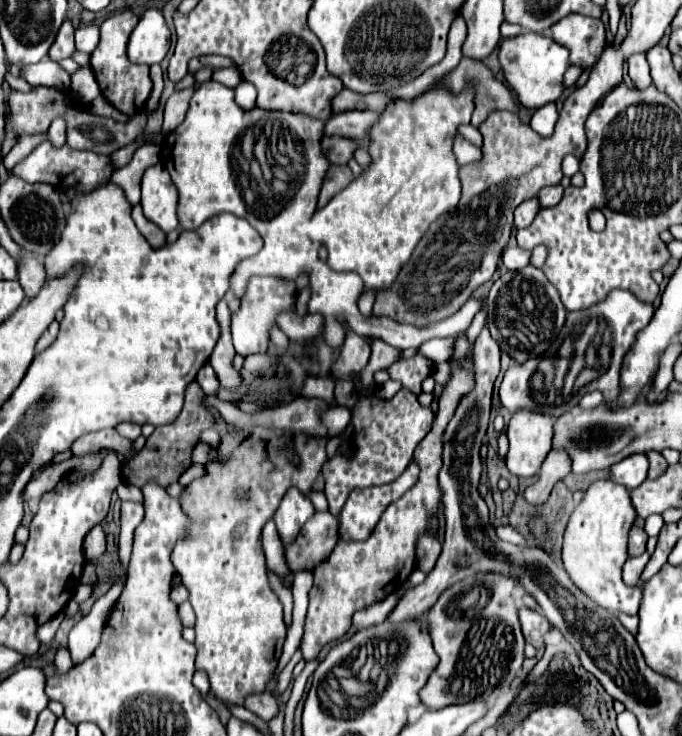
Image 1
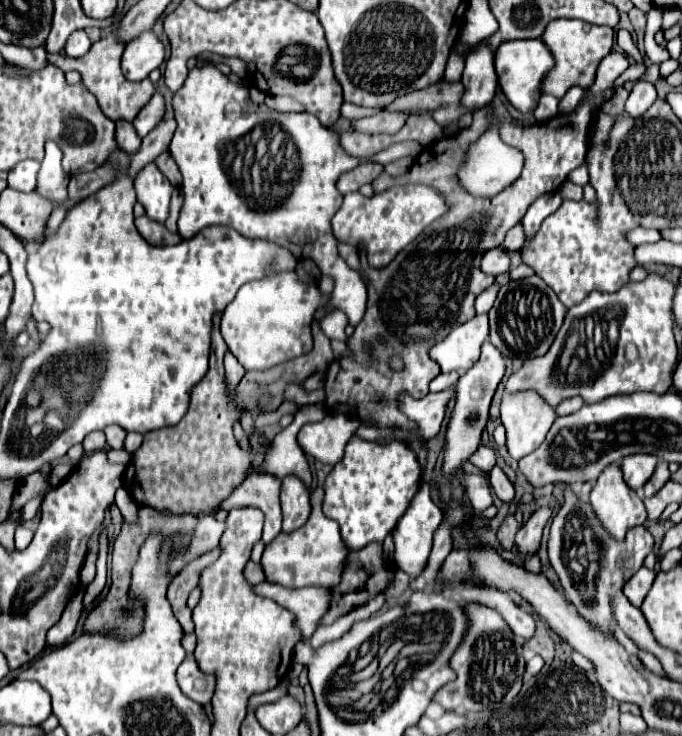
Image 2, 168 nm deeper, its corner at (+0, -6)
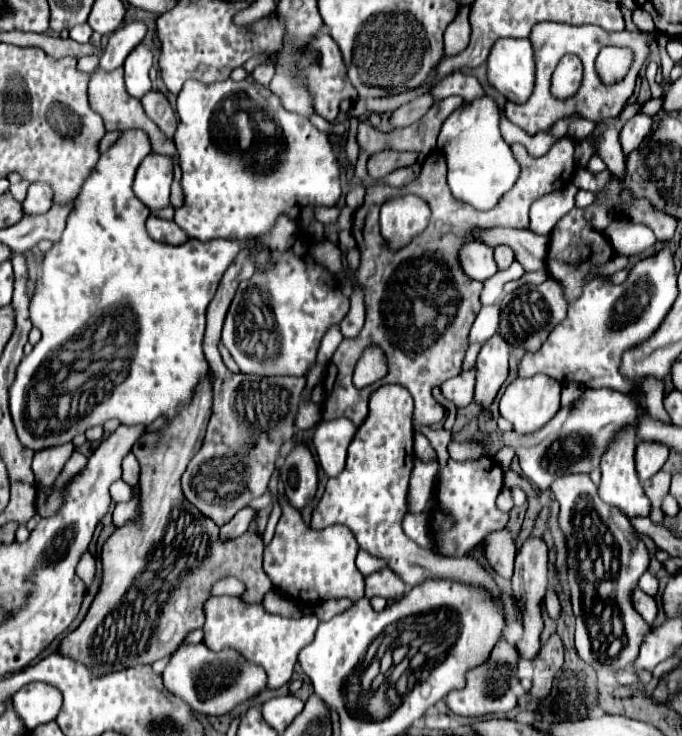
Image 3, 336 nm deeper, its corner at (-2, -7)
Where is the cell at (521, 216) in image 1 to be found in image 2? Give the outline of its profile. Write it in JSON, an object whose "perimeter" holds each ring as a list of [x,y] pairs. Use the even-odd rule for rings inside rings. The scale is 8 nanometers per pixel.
{"perimeter":[[[518,223],[516,227],[512,227],[512,229],[508,231],[502,247],[504,247],[506,251],[520,251],[520,247],[524,245],[524,241],[526,241],[524,229],[522,229],[522,223]]]}

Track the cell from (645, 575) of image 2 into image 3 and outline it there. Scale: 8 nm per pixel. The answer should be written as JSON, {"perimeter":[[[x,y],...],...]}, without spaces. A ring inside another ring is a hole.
{"perimeter":[[[636,588],[634,592],[634,608],[640,612],[640,616],[648,622],[648,624],[654,624],[656,616],[658,616],[658,604],[652,596],[646,596],[640,588]]]}

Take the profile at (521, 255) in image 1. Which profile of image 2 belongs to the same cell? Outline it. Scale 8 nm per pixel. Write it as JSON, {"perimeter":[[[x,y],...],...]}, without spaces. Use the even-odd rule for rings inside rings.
{"perimeter":[[[494,247],[484,253],[480,267],[484,273],[490,273],[490,275],[508,273],[510,271],[510,257],[502,247]]]}

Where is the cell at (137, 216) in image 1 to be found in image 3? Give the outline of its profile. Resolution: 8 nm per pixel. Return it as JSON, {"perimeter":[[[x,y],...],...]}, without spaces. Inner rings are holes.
{"perimeter":[[[150,216],[148,222],[146,222],[146,228],[148,228],[148,234],[156,242],[178,246],[178,244],[184,244],[188,240],[186,232],[182,232],[178,228],[178,224],[170,222],[170,220],[164,220],[164,218],[158,218],[158,216]]]}

